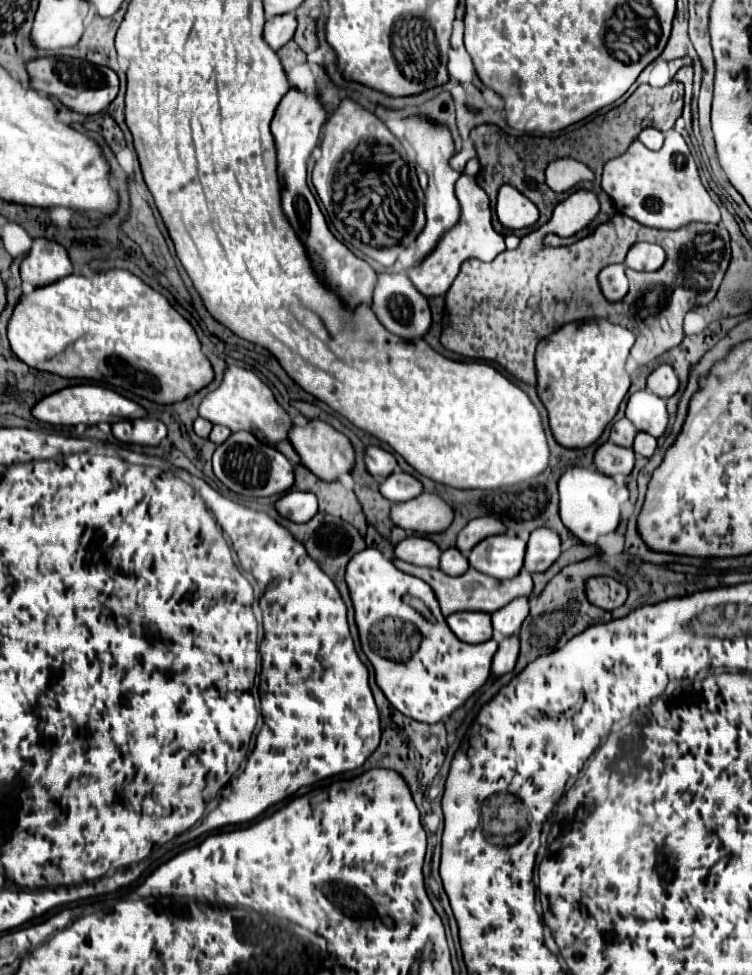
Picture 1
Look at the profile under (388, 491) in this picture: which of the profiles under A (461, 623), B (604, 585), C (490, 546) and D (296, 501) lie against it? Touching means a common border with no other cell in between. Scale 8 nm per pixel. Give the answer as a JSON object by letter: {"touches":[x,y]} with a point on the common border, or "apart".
{"A":"apart","B":"apart","C":"apart","D":"apart"}

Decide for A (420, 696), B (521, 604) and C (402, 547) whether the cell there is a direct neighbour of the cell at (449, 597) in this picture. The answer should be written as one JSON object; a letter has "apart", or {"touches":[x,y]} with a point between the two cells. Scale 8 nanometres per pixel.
{"A":{"touches":[424,582]},"B":{"touches":[509,602]},"C":{"touches":[415,564]}}

